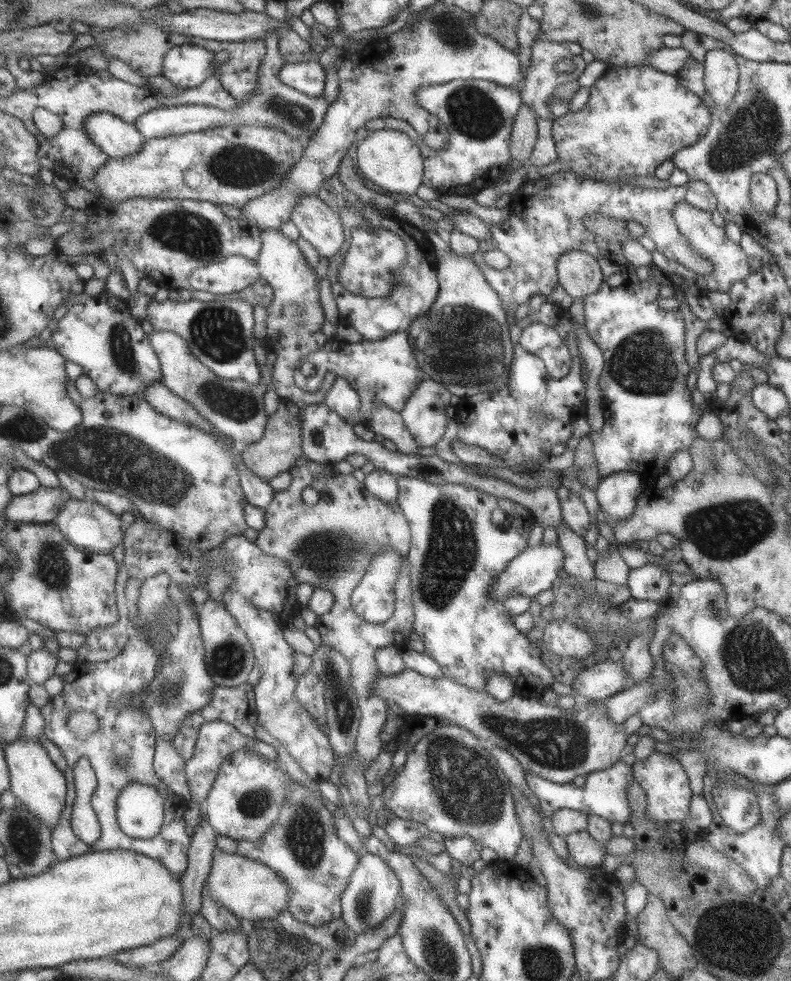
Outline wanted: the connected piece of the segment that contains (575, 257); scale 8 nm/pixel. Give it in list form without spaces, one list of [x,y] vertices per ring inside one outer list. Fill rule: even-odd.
[[[568,251],[559,256],[556,278],[558,285],[573,300],[585,299],[605,281],[596,258],[580,251]]]

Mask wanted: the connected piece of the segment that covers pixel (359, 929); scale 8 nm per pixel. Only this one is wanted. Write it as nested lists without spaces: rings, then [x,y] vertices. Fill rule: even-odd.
[[[362,851],[355,869],[350,875],[349,883],[340,896],[340,917],[349,930],[356,935],[363,934],[380,926],[380,922],[394,910],[399,896],[399,880],[385,865],[384,860],[378,855]]]

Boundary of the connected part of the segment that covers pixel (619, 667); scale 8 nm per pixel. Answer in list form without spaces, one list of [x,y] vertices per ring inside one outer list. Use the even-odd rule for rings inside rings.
[[[605,659],[583,669],[572,682],[573,694],[592,701],[606,701],[628,685],[628,676],[621,661]]]

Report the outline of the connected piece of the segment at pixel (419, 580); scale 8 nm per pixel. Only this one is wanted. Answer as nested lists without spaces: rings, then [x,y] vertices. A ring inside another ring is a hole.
[[[397,476],[396,483],[398,484],[398,495],[395,502],[399,503],[404,517],[407,519],[408,527],[410,528],[410,547],[407,549],[406,560],[403,562],[401,571],[399,573],[399,566],[401,566],[401,560],[397,558],[389,558],[389,562],[374,554],[370,565],[365,571],[365,574],[361,577],[361,580],[357,583],[357,586],[353,588],[350,594],[349,606],[351,610],[365,622],[371,624],[381,624],[385,622],[394,612],[394,598],[397,595],[395,586],[397,580],[403,580],[410,587],[410,599],[412,600],[412,612],[413,612],[413,625],[412,628],[416,632],[424,644],[424,652],[427,653],[440,667],[443,676],[451,679],[453,682],[466,686],[471,690],[477,692],[484,692],[486,690],[485,683],[492,674],[498,674],[499,676],[506,676],[515,688],[515,694],[525,698],[539,697],[541,694],[553,684],[555,677],[552,672],[544,666],[540,659],[541,647],[538,644],[533,644],[527,637],[513,626],[512,616],[507,614],[504,609],[501,600],[497,600],[495,603],[490,603],[487,596],[488,586],[495,580],[495,577],[506,567],[506,564],[517,556],[521,551],[527,548],[527,540],[529,540],[529,532],[531,527],[535,524],[533,515],[520,504],[509,500],[508,498],[499,498],[492,494],[485,494],[476,488],[470,486],[463,486],[462,484],[431,484],[423,479],[415,479],[409,476]]]

